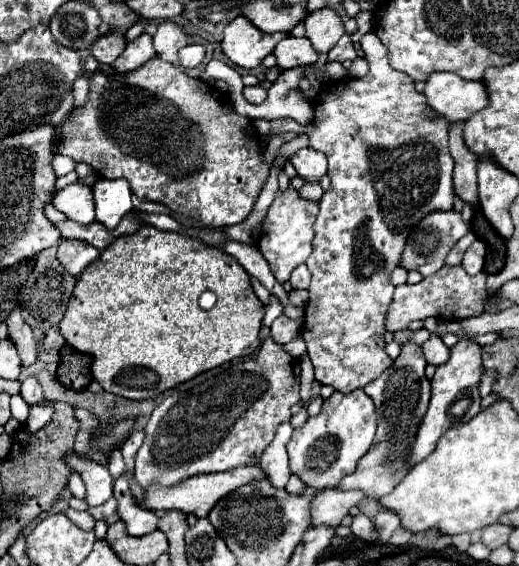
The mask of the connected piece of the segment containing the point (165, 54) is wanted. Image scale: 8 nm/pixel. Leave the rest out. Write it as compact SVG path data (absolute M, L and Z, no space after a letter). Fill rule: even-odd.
M169 21L161 23L159 29L157 29L157 33L155 33L155 37L153 37L153 47L155 47L155 51L157 51L157 57L161 57L163 61L167 61L167 63L171 63L171 65L181 67L189 77L199 77L199 75L201 75L201 67L211 59L213 51L211 51L211 53L205 53L201 65L197 65L197 67L193 67L193 69L183 67L181 61L179 61L179 49L185 47L185 45L191 45L191 43L203 43L205 47L209 47L205 39L185 35L179 25L169 23Z

